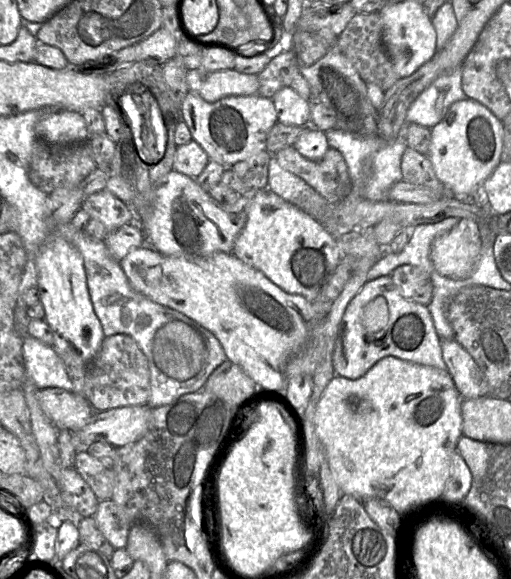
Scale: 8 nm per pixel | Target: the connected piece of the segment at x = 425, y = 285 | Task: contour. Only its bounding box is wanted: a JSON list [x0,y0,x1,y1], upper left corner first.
[390,264,433,306]

